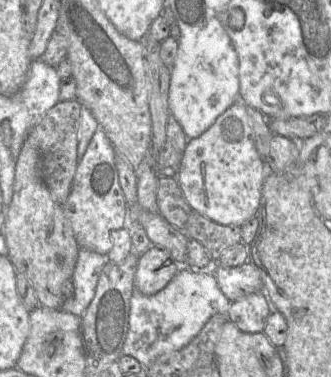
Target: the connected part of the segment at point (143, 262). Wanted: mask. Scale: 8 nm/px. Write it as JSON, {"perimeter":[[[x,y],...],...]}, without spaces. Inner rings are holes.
{"perimeter":[[[151,245],[139,256],[134,287],[144,295],[154,295],[168,285],[180,268],[167,250]]]}

